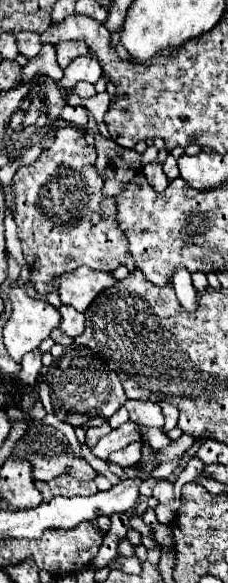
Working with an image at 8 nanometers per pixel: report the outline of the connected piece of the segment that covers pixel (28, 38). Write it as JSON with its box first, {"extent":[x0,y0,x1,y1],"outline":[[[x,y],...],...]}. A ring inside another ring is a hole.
{"extent":[16,32,42,58],"outline":[[[18,32],[16,38],[18,38],[20,54],[24,54],[28,58],[34,58],[40,52],[40,48],[42,48],[40,34],[36,34],[36,32]]]}

